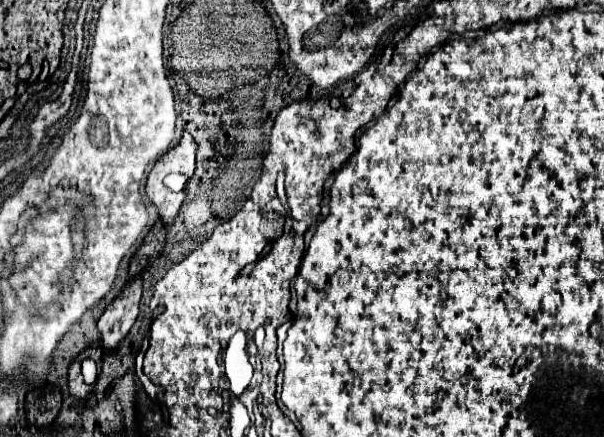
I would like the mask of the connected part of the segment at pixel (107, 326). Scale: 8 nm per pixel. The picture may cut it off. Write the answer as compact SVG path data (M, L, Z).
M136 277L134 281L128 281L122 293L106 307L106 311L98 319L98 331L104 351L118 347L118 343L128 335L130 327L138 317L140 297L142 297L142 279Z

